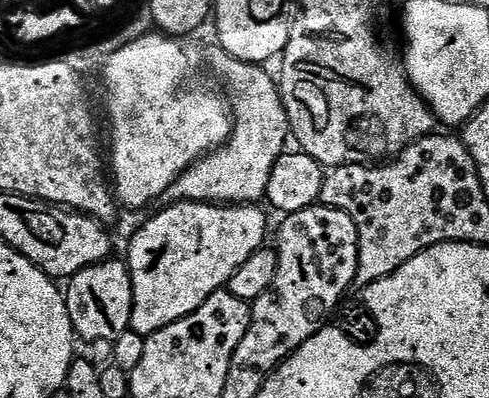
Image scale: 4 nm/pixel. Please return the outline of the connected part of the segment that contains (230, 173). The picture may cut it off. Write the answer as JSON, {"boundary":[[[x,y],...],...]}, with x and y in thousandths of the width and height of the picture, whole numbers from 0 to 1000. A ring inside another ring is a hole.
{"boundary":[[[434,108],[419,128],[417,143],[423,163],[466,214],[470,241],[466,249],[479,322],[472,344],[460,367],[415,392],[378,430],[348,467],[337,485],[342,508],[411,508],[452,510],[456,515],[511,515],[530,508],[546,480],[548,447],[554,445],[556,417],[583,382],[585,354],[593,349],[595,324],[587,276],[581,274],[575,226],[566,201],[544,178],[538,161],[491,153],[476,146],[456,118]]]}

